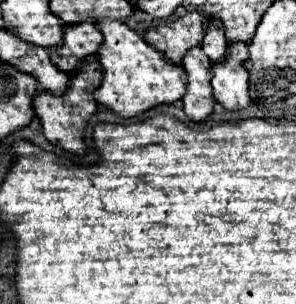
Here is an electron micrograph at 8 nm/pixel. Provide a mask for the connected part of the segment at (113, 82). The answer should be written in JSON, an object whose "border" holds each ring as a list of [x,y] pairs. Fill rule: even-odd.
{"border":[[[102,20],[96,22],[96,26],[104,36],[104,42],[98,50],[98,62],[102,64],[102,84],[94,92],[96,102],[106,104],[122,118],[132,118],[156,104],[170,104],[184,96],[186,72],[180,64],[172,64],[160,50],[148,44],[122,20]]]}

